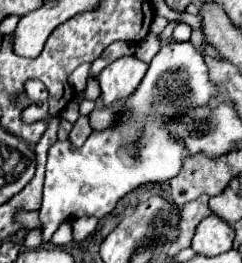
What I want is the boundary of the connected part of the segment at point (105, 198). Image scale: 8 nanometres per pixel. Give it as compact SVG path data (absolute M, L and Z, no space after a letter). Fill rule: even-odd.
M190 41L164 45L152 59L140 87L126 101L124 117L120 117L116 127L104 133L92 133L80 149L72 149L66 141L56 141L50 147L40 207L44 241L50 241L60 221L74 221L82 215L100 219L132 189L176 177L182 159L186 159L188 153L184 153L180 141L174 141L168 135L168 121L178 119L188 107L208 103L212 95L216 95L216 87L208 81L208 67L194 45Z

